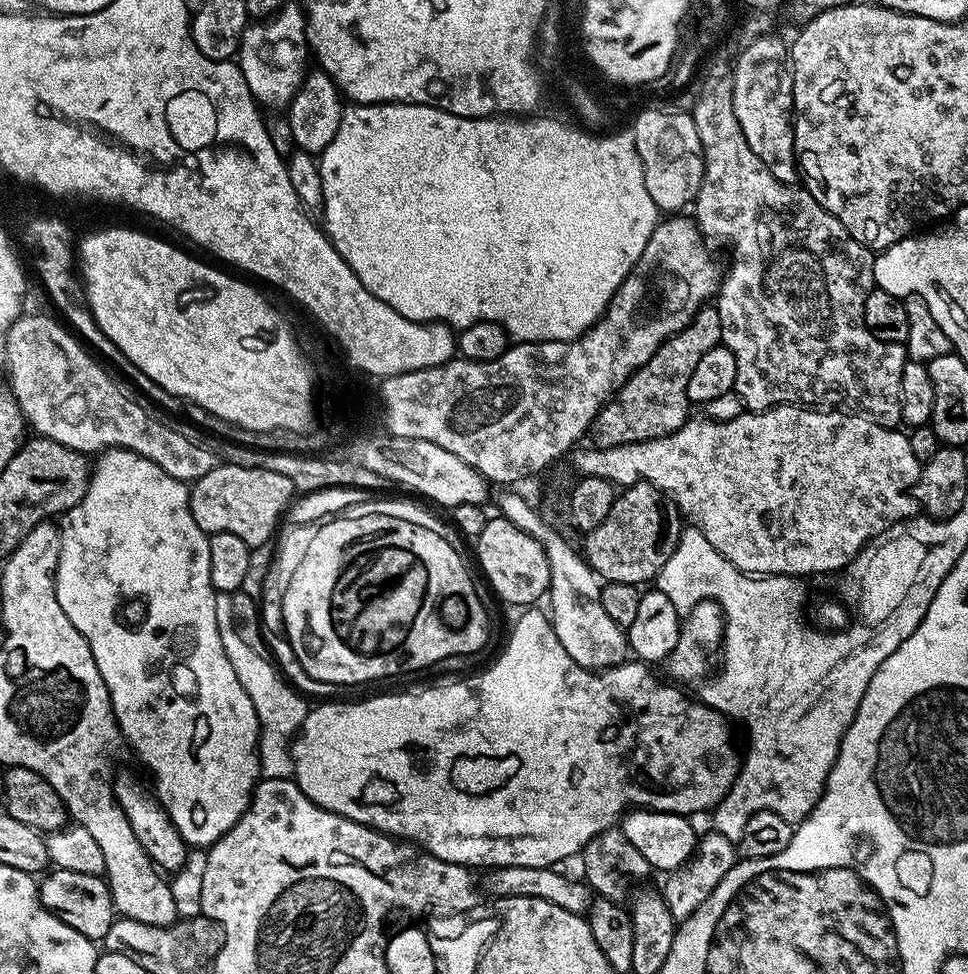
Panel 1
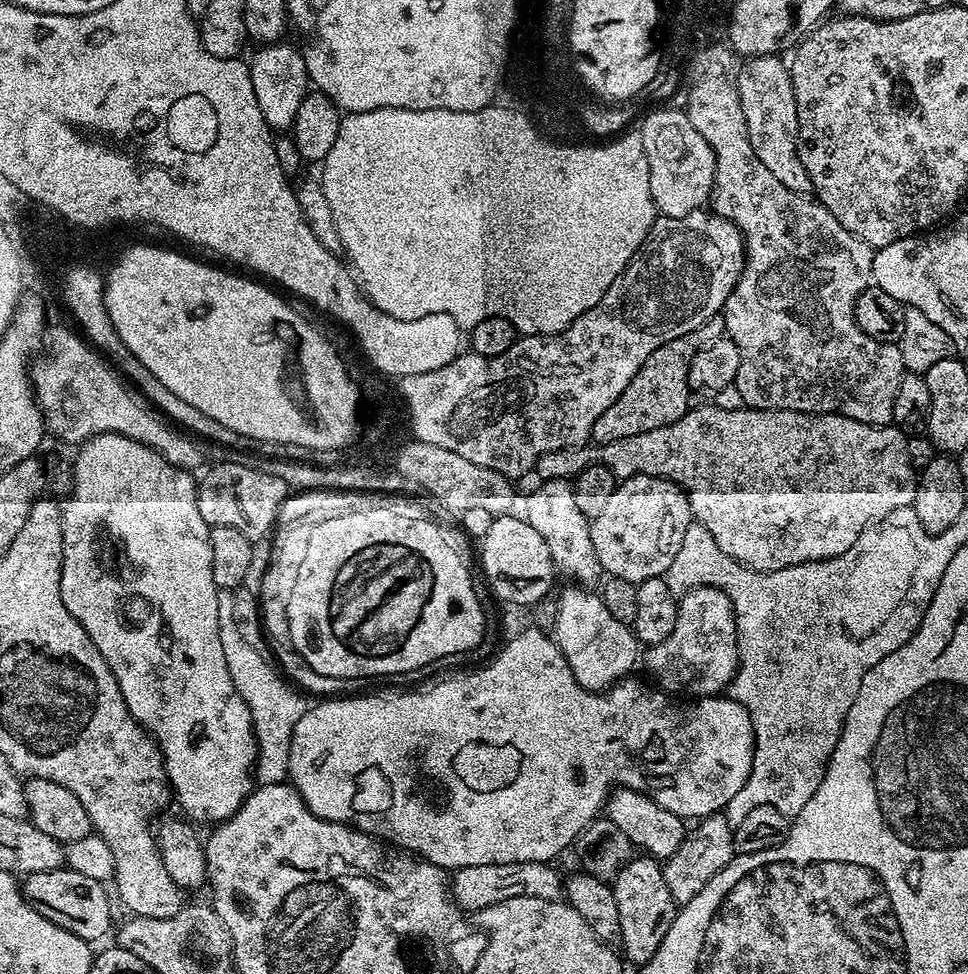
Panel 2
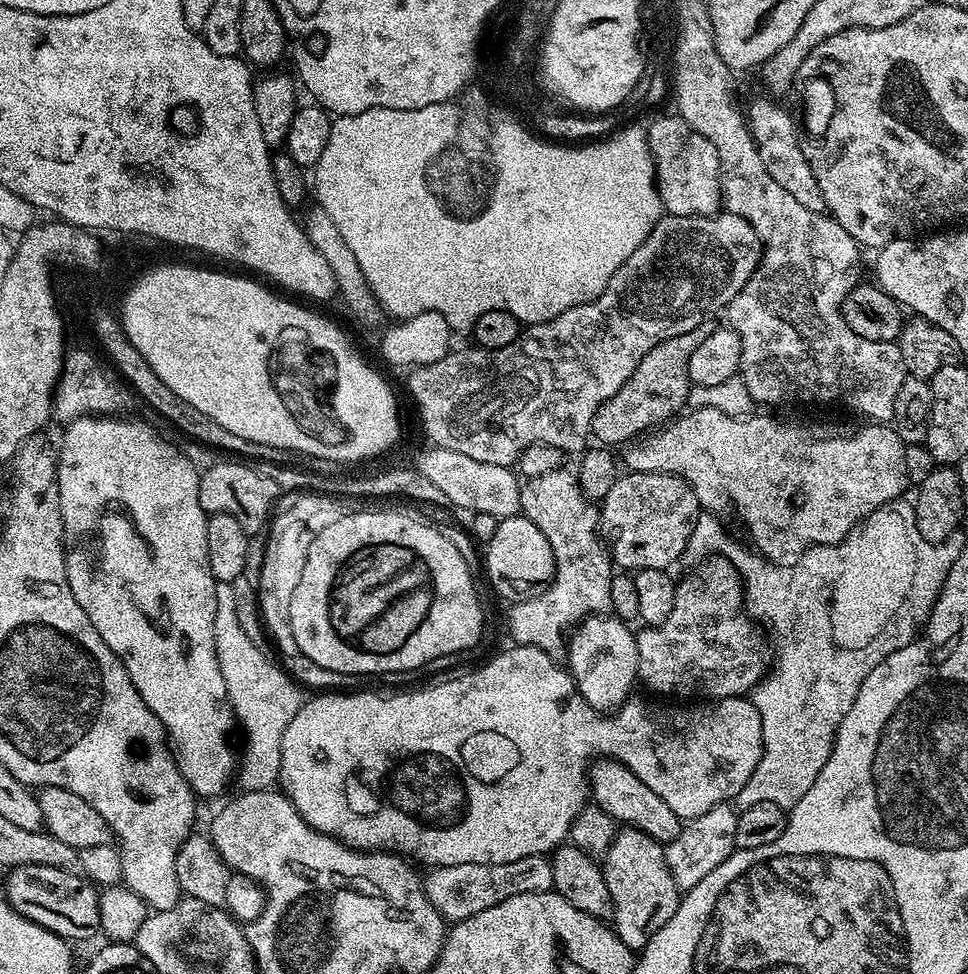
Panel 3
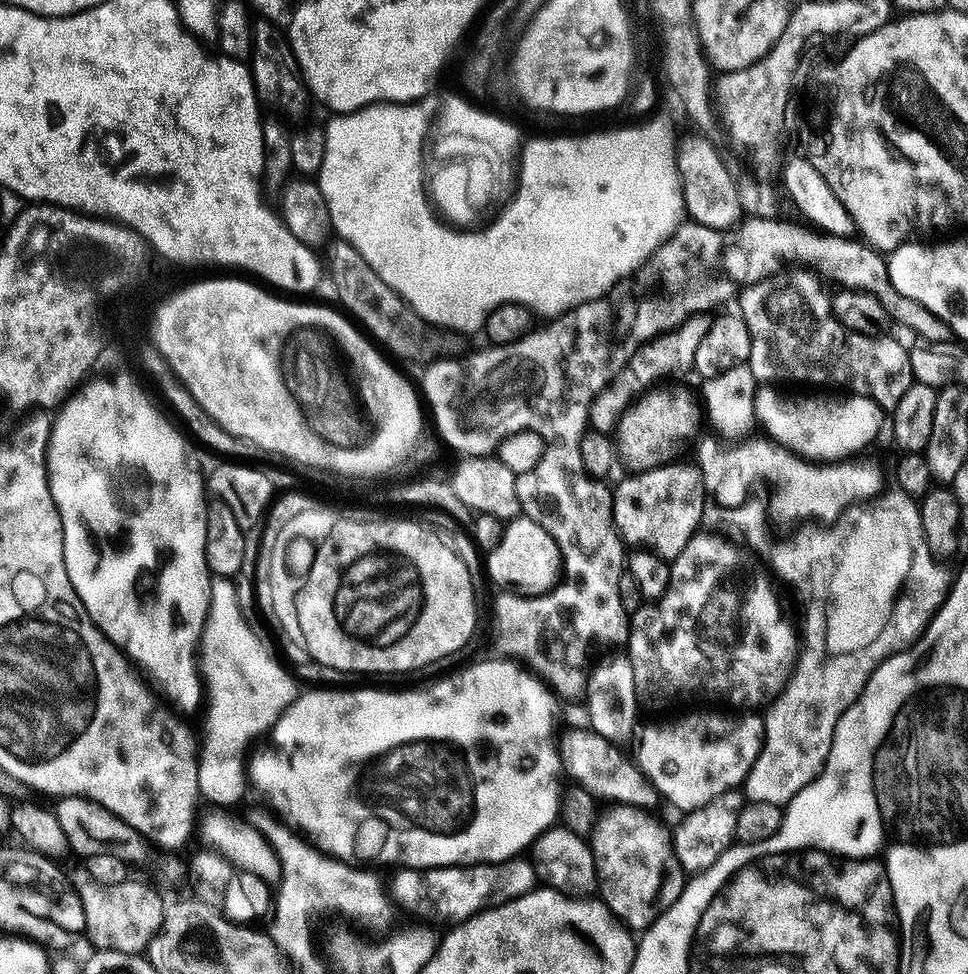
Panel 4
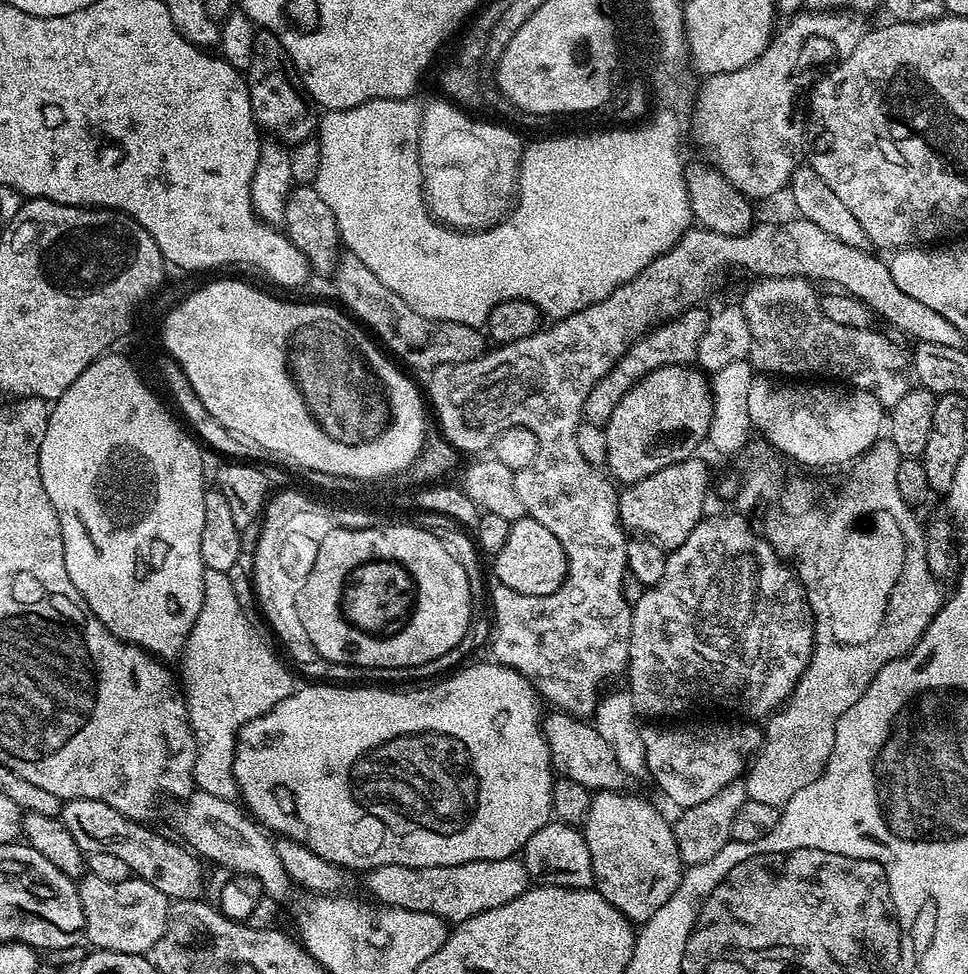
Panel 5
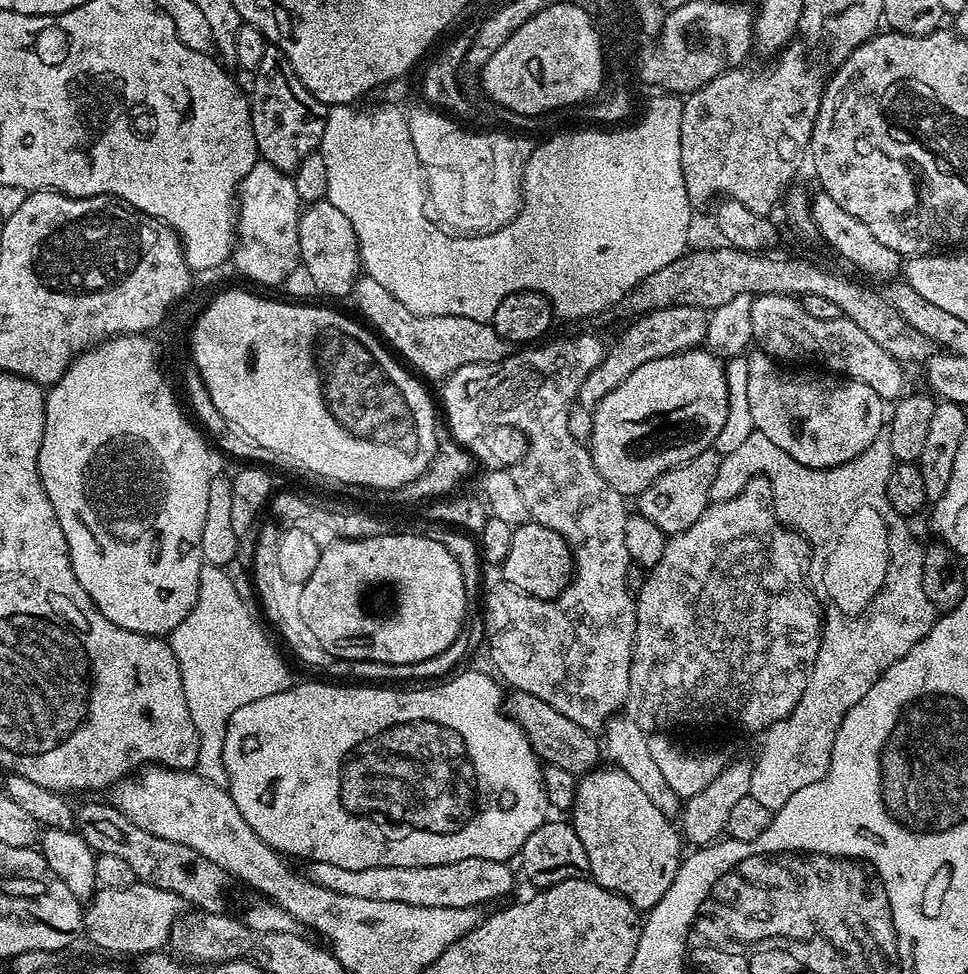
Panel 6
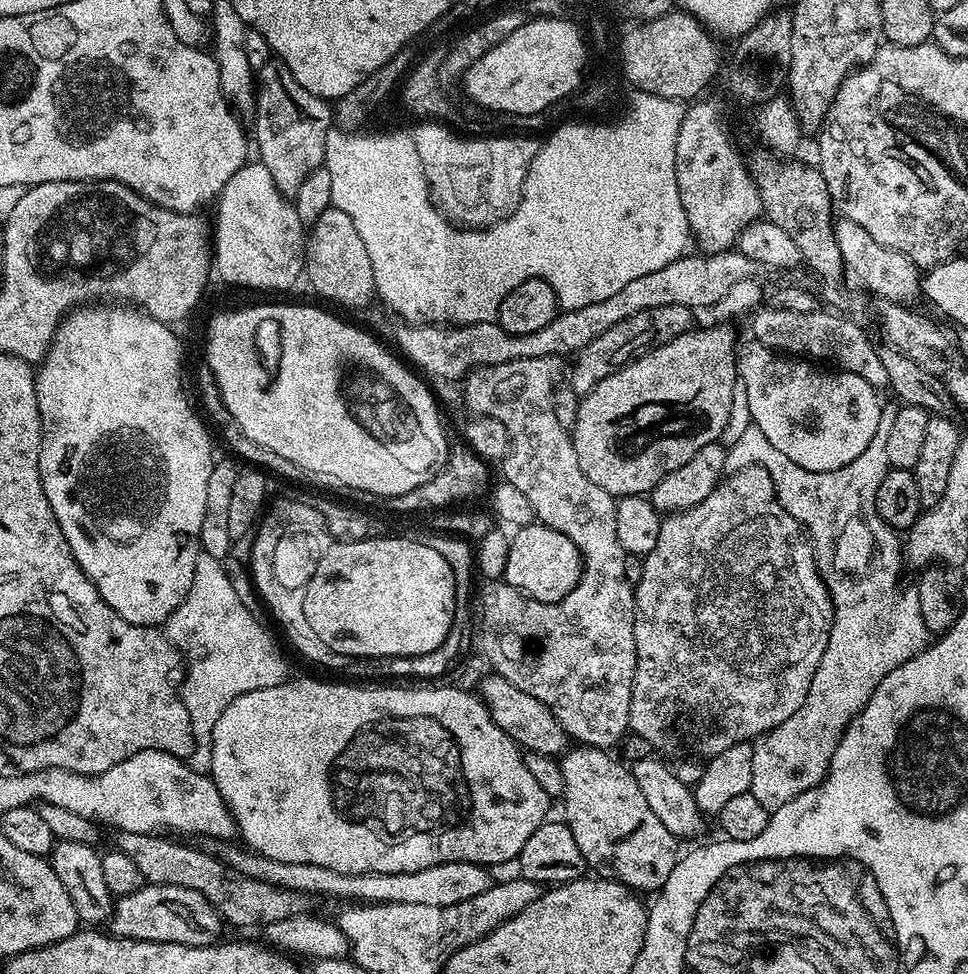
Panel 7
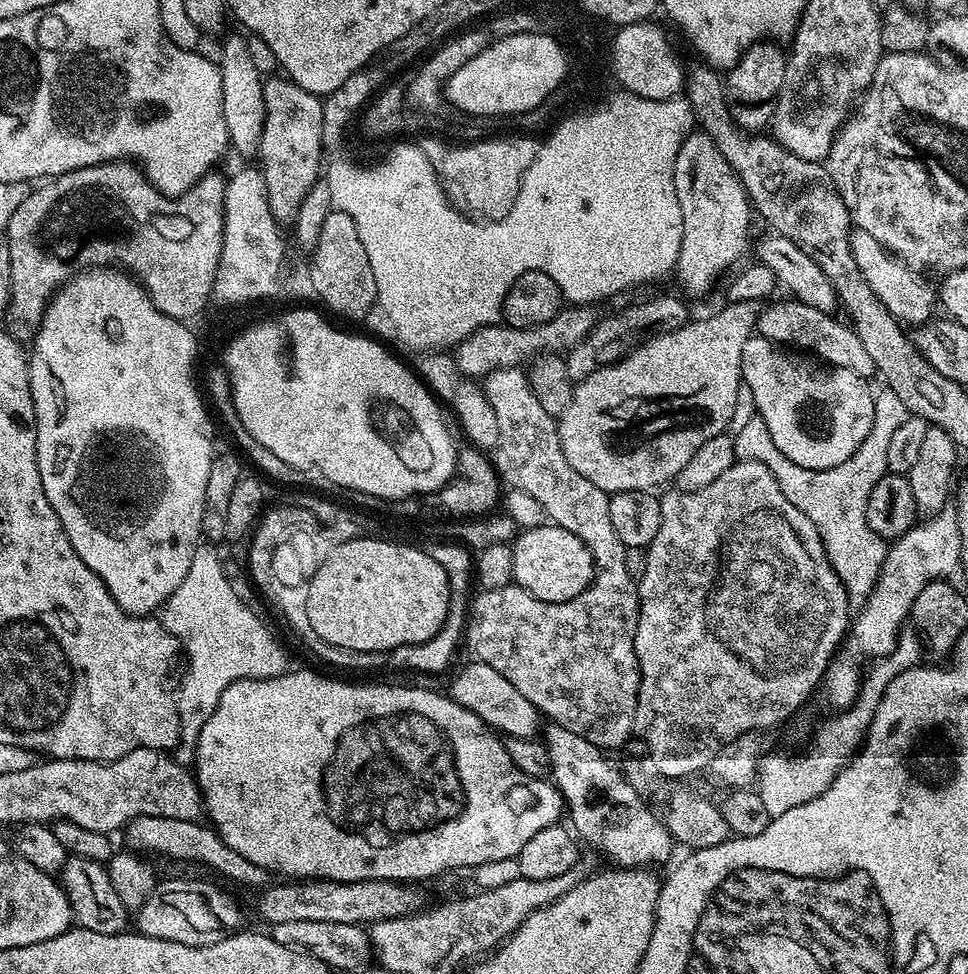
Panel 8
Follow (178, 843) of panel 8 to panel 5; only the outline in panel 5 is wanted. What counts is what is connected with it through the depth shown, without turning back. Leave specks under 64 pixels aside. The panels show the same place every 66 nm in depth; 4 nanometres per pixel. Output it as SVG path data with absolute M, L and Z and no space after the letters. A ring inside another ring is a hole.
M507 856L501 860L479 860L454 866L434 866L433 868L411 868L410 866L378 866L367 869L363 873L364 888L373 901L389 908L429 912L440 916L445 922L468 920L471 916L482 914L486 910L494 910L494 906L506 906L506 902L514 902L530 887L530 877L519 859Z

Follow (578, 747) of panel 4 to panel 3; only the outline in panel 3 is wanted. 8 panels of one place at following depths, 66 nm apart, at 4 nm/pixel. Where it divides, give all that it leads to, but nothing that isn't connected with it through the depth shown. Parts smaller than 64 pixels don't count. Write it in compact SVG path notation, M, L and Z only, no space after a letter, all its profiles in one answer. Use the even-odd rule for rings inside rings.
M611 758L597 759L591 765L590 796L595 804L602 810L606 810L606 814L610 814L612 820L621 825L642 830L650 838L660 841L663 845L670 843L681 830L682 821L679 816L674 814L674 810L670 810L670 806L666 806L666 802L662 802L662 798L658 798L658 794L654 794L654 790L650 790L650 786L646 786L646 782L642 782L642 778L638 778L638 774L634 774L634 770L630 770L625 764L619 764L618 761Z

